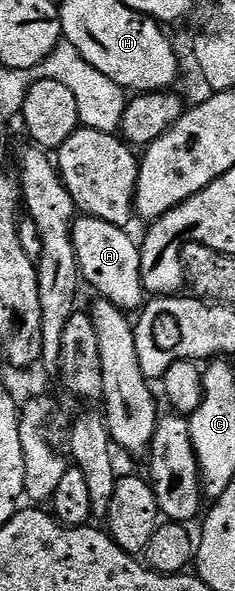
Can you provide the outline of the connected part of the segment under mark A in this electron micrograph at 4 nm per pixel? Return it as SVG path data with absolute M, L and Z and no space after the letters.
M85 214L75 219L70 233L76 250L81 279L85 283L87 280L98 291L97 295L101 299L112 302L127 314L137 313L148 296L140 270L142 249L139 241L133 240L126 228L117 228L112 226L112 222L104 222L100 218Z

